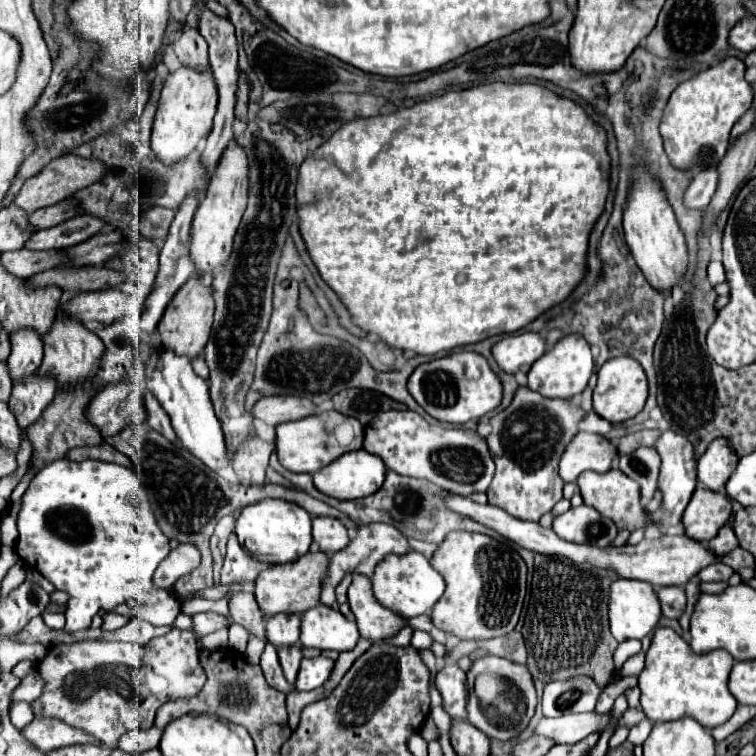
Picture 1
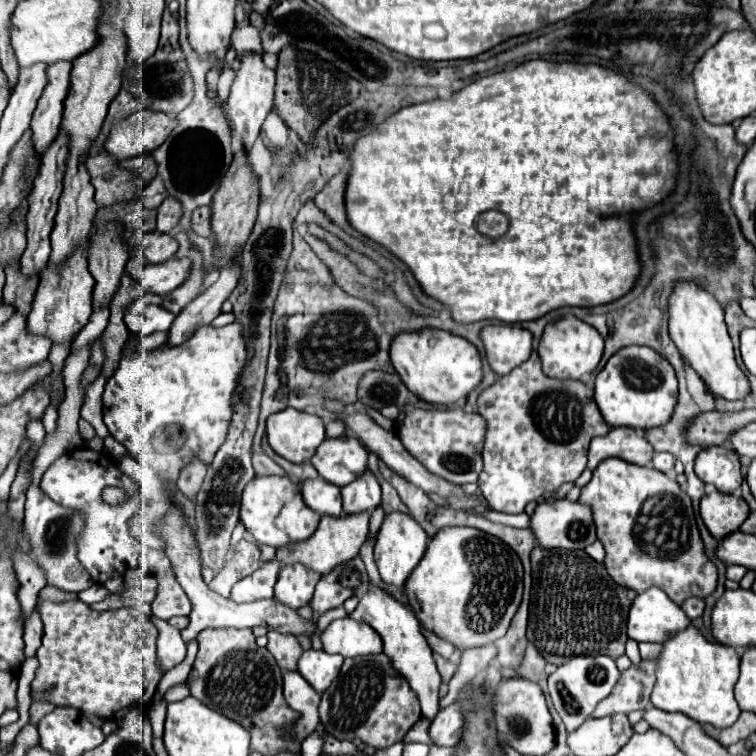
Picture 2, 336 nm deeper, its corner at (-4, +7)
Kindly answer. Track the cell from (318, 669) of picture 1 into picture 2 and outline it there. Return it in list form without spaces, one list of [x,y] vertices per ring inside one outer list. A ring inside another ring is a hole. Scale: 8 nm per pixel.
[[[307,650],[301,654],[297,670],[301,672],[301,676],[305,676],[305,680],[309,680],[309,684],[313,684],[313,688],[317,688],[319,692],[325,692],[325,688],[329,688],[331,680],[337,678],[337,672],[341,670],[343,664],[343,656],[339,654],[327,654],[325,650]]]

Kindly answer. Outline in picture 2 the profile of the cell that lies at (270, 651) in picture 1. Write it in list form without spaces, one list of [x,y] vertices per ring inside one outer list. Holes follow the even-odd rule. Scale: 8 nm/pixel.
[[[293,670],[283,672],[283,694],[285,694],[287,704],[295,712],[301,714],[297,726],[291,728],[289,738],[303,742],[307,738],[307,734],[311,734],[319,724],[317,706],[319,706],[321,694],[315,692],[311,688],[311,684],[307,684],[307,680],[299,672],[293,672]]]

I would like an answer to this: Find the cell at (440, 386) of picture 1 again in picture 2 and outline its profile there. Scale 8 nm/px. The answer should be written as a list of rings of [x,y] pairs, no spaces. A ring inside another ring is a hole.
[[[445,330],[403,332],[393,340],[391,362],[405,386],[429,404],[465,402],[469,392],[483,380],[483,364],[479,350],[465,338]]]

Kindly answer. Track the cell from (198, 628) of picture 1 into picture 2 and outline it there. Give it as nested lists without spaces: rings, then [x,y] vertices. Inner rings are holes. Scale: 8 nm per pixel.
[[[277,560],[265,562],[255,570],[251,576],[239,580],[231,590],[233,602],[255,602],[263,598],[273,598],[273,586],[277,582],[277,574],[281,570],[281,564]]]

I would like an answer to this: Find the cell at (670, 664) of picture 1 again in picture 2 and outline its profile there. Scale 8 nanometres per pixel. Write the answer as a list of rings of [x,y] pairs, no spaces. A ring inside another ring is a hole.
[[[687,626],[663,642],[655,676],[657,682],[651,704],[665,712],[681,712],[701,724],[713,724],[717,728],[731,726],[741,714],[741,708],[733,698],[733,686],[739,676],[737,650],[705,640],[695,626]]]

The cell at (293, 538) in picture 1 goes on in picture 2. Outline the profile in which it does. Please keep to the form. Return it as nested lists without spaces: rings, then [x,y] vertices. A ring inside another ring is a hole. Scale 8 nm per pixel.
[[[265,476],[249,482],[241,496],[239,518],[257,544],[267,544],[273,548],[283,548],[287,544],[311,538],[321,520],[321,516],[309,510],[303,502],[299,484],[295,484],[287,476]]]

